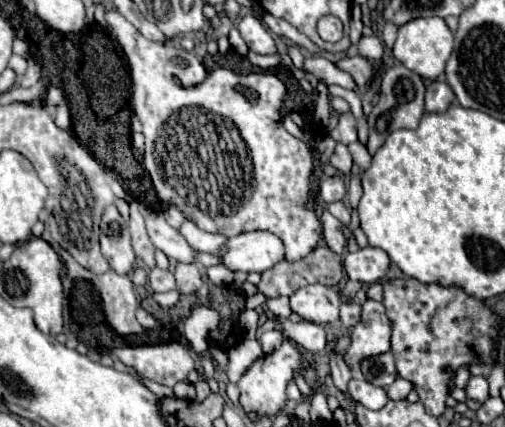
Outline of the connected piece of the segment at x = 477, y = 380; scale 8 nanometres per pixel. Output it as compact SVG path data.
M481 375L479 377L471 377L465 393L467 393L467 397L483 403L489 397L489 393L487 393L487 379L481 377Z

